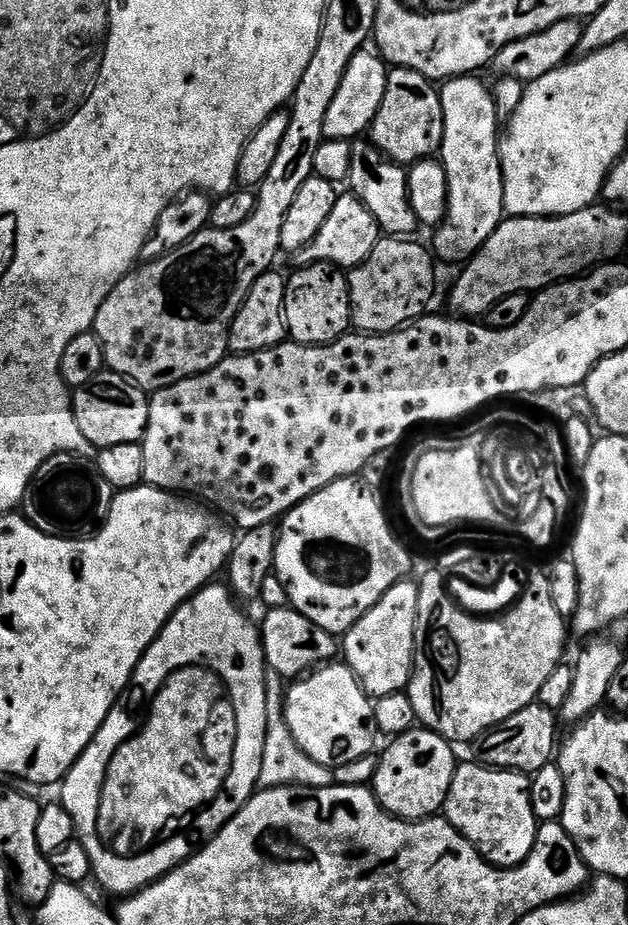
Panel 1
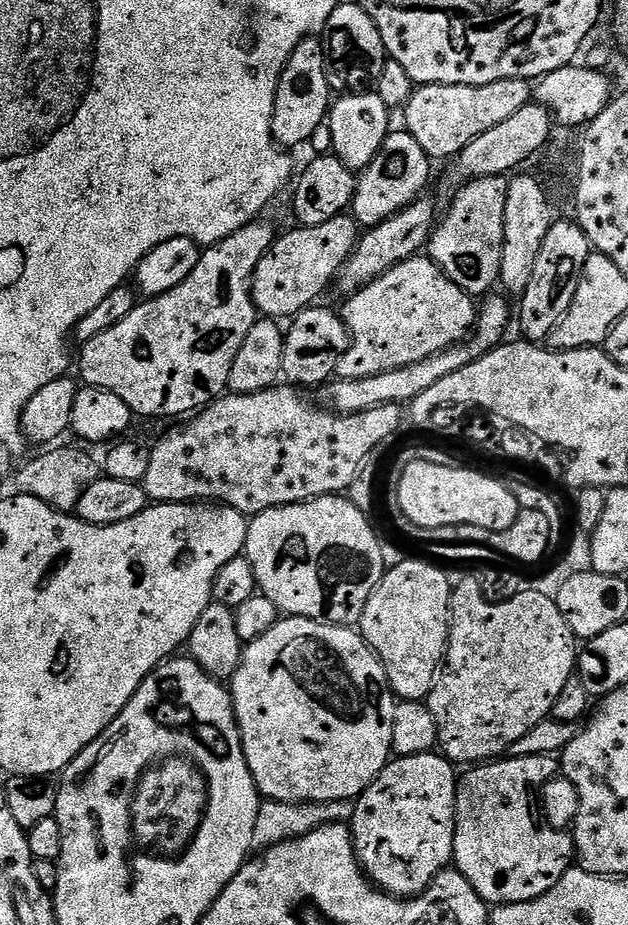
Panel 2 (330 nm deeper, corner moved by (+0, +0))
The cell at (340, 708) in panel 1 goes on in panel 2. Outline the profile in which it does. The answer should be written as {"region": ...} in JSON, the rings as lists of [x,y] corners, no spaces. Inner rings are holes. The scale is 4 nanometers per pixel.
{"region":[[[289,616],[276,621],[274,627],[266,630],[256,640],[247,641],[244,653],[240,656],[240,665],[230,681],[232,709],[236,712],[236,724],[240,727],[240,741],[250,766],[256,788],[261,797],[282,802],[305,804],[306,802],[338,802],[339,800],[355,801],[382,774],[393,755],[392,739],[394,738],[394,710],[398,697],[388,685],[386,670],[382,662],[372,652],[372,647],[365,641],[355,627],[343,624],[326,624],[323,620],[307,620],[301,616]]]}

